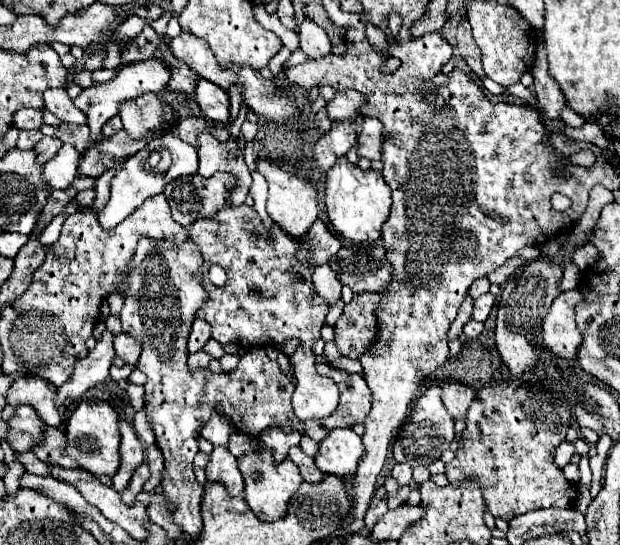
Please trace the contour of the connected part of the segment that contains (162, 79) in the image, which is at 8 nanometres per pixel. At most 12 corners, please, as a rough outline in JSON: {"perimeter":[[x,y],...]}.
{"perimeter":[[158,58],[122,66],[114,80],[82,90],[74,106],[92,138],[124,100],[166,90]]}

